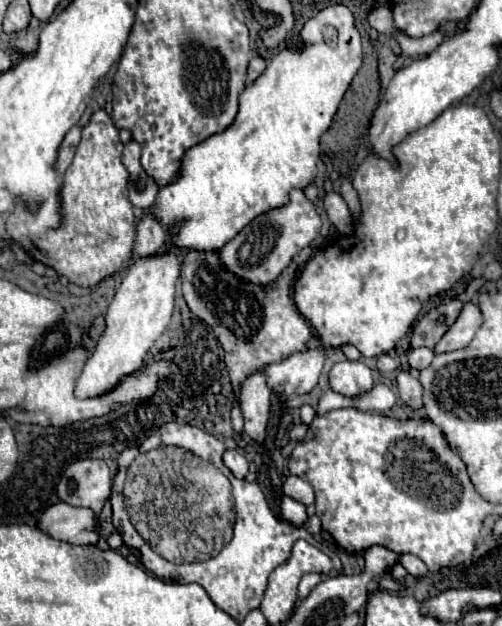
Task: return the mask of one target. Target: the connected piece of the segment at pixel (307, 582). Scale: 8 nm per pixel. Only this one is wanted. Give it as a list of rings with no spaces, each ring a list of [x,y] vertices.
[[[307,574],[302,577],[298,586],[298,599],[306,599],[312,587],[316,587],[320,581],[324,581],[326,575]]]

